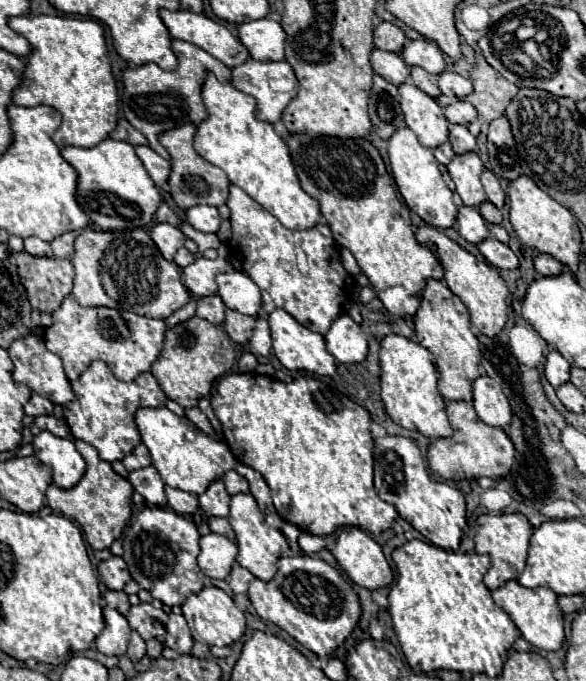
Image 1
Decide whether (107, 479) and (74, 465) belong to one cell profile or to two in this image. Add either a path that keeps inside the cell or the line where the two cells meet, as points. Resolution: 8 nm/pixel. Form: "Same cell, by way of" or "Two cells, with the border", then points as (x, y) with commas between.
Two cells, with the border (53, 484), (62, 487), (62, 489), (70, 489), (84, 476), (86, 462), (82, 455), (78, 453), (75, 440)

